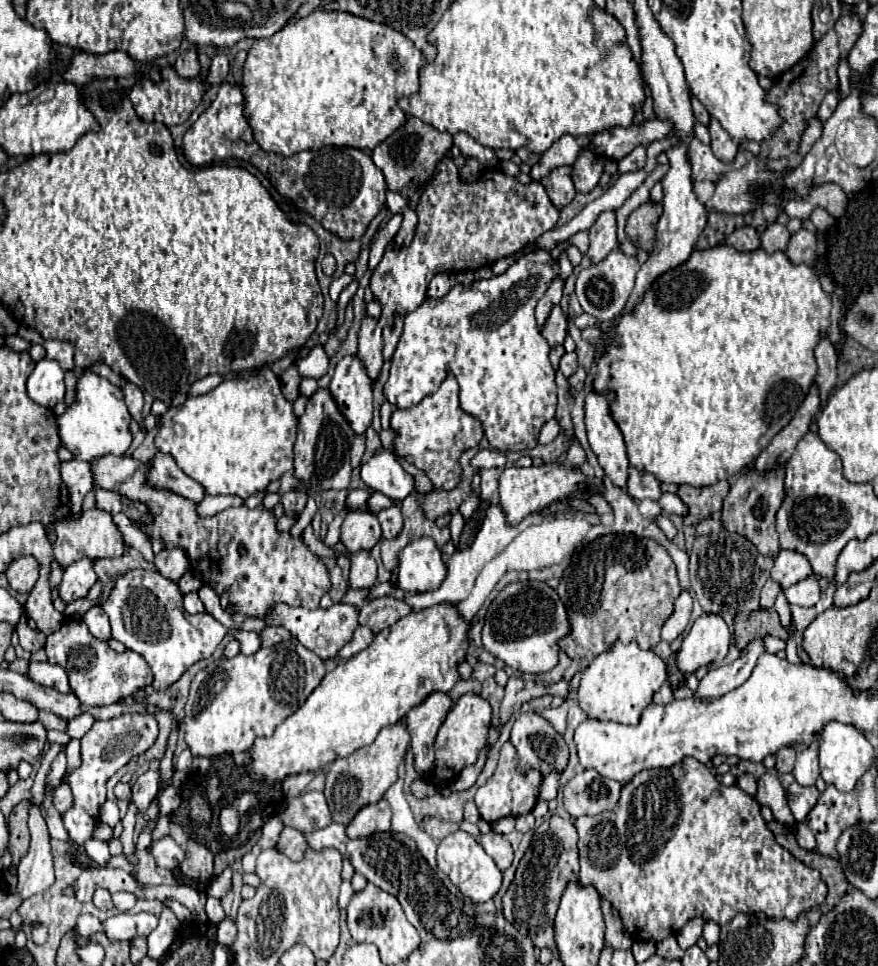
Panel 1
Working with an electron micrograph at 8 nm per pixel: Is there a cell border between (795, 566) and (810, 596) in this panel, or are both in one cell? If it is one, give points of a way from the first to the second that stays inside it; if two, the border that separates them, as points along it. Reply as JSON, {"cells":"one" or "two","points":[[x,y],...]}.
{"cells":"two","points":[[784,591],[787,588],[793,586],[793,584],[796,584],[797,582],[804,580],[805,578],[807,578],[807,576],[810,576],[812,573]]}

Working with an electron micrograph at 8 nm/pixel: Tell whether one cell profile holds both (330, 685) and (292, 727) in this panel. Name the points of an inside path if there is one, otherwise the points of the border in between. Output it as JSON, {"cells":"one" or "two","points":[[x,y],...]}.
{"cells":"one","points":[[310,707]]}

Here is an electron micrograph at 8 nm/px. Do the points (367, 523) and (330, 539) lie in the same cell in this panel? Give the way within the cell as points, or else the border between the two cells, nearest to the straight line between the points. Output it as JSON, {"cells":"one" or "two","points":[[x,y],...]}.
{"cells":"two","points":[[340,541],[340,529],[343,520],[345,520],[347,514],[350,514],[352,511]]}

